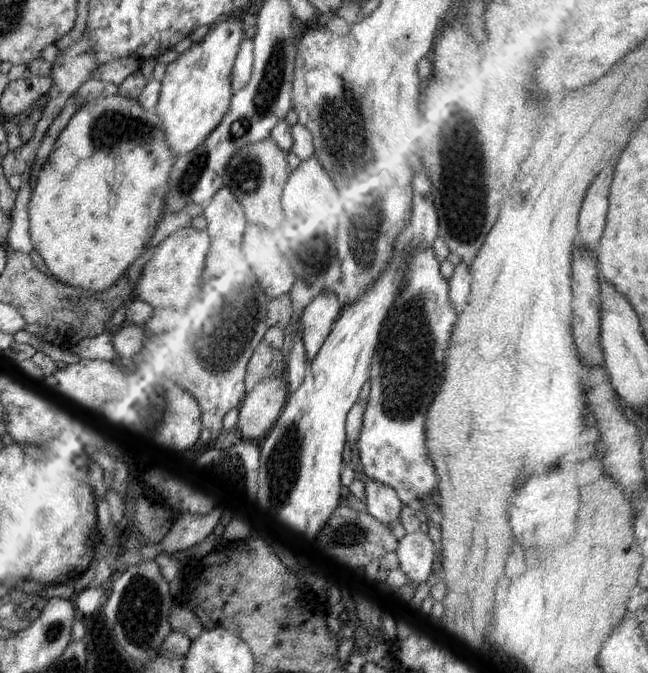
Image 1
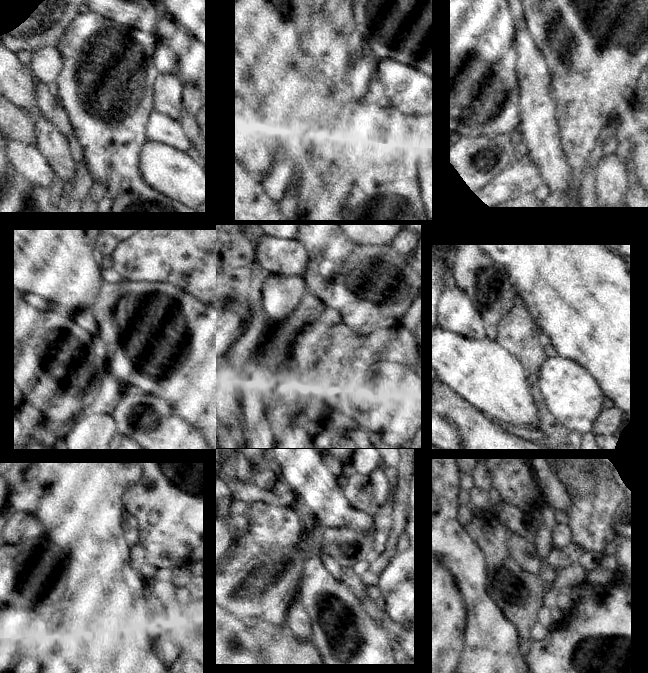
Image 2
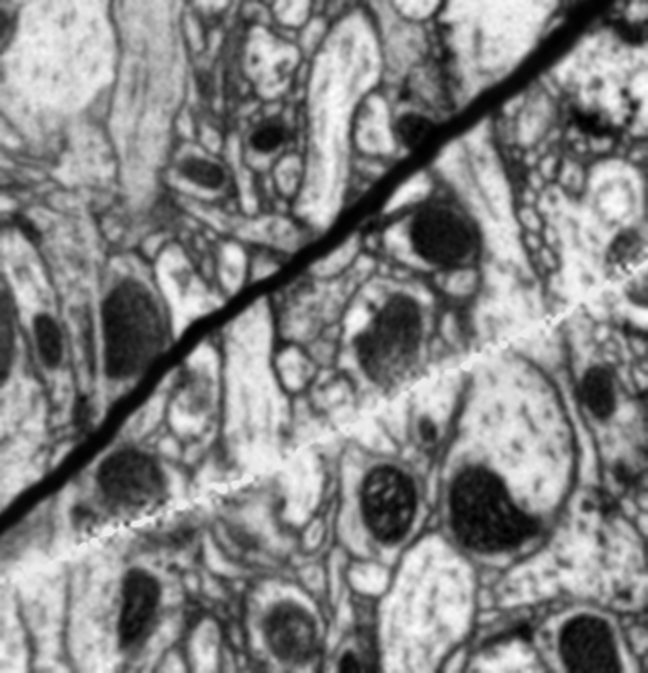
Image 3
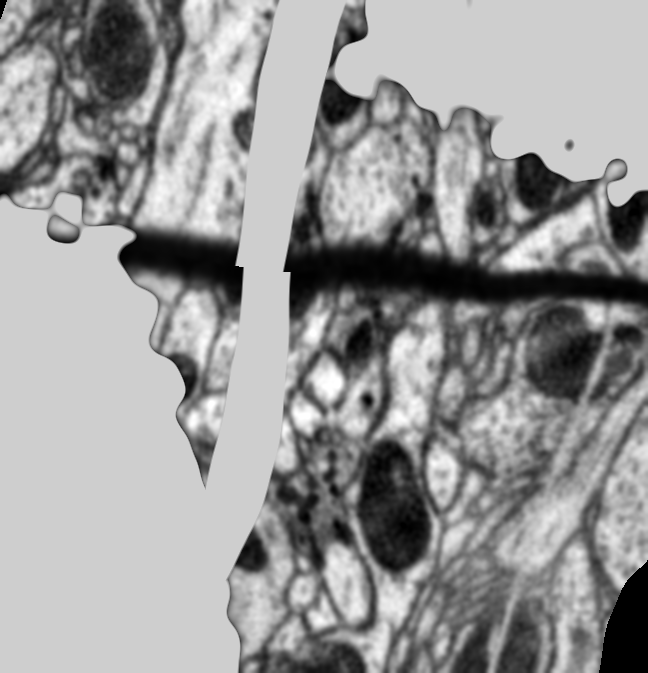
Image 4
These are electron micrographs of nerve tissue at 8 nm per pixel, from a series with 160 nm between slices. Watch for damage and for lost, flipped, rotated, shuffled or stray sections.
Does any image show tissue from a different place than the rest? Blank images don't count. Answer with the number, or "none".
none

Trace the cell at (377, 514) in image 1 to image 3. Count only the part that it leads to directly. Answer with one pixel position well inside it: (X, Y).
(231, 260)

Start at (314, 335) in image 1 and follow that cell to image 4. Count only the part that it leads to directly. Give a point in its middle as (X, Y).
(324, 377)

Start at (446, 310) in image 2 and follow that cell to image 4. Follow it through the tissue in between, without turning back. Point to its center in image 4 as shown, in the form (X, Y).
(386, 100)

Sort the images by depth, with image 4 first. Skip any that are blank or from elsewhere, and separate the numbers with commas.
4, 2, 3, 1

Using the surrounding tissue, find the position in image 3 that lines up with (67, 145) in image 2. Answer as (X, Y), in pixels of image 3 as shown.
(211, 598)

